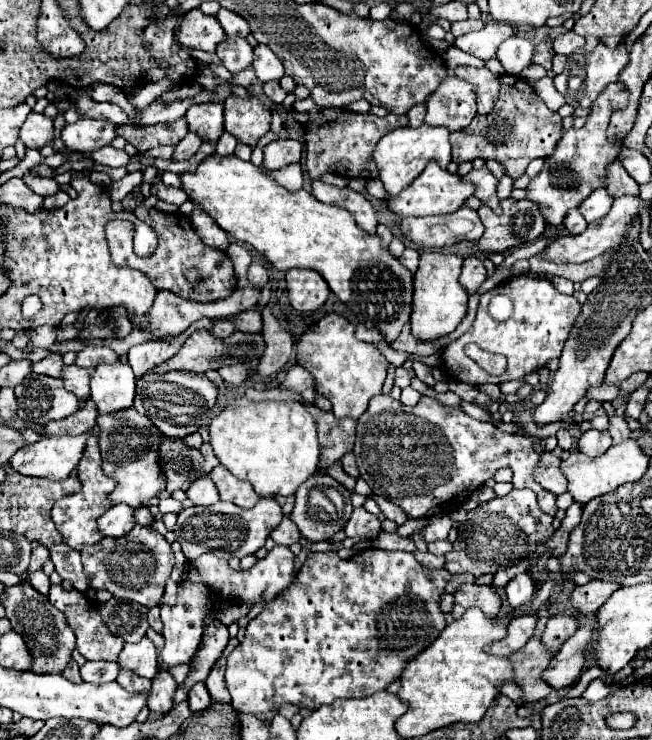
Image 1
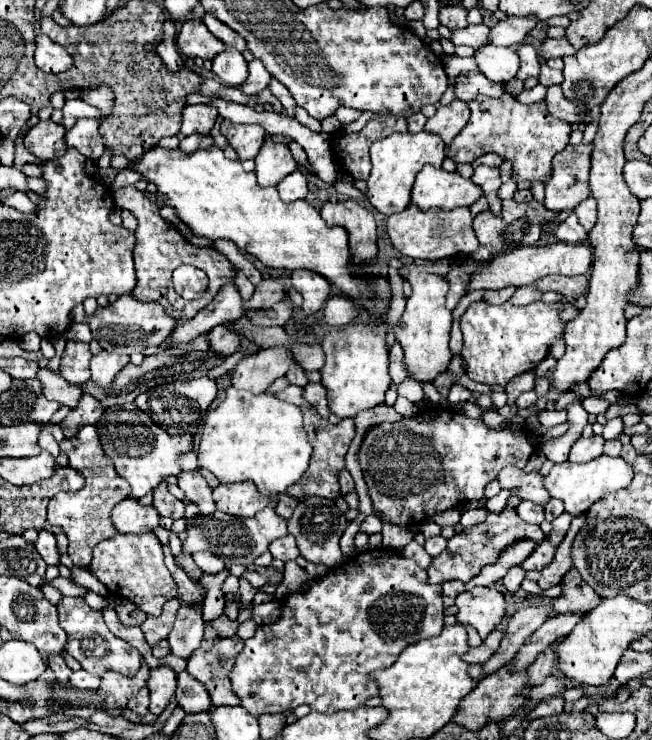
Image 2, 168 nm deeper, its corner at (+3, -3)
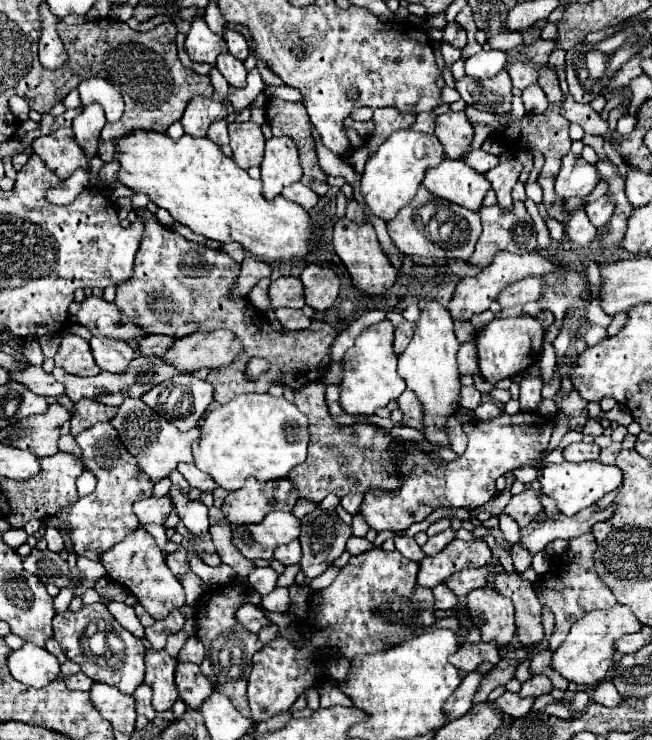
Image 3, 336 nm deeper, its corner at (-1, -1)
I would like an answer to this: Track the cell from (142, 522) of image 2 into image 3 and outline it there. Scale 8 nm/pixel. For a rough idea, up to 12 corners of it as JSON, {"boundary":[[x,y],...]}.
{"boundary":[[170,495],[134,503],[140,523],[162,525],[172,511]]}

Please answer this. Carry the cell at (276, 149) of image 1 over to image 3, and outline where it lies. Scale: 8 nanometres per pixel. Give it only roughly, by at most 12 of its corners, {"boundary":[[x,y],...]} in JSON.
{"boundary":[[288,137],[266,141],[262,195],[272,201],[302,179],[298,147]]}

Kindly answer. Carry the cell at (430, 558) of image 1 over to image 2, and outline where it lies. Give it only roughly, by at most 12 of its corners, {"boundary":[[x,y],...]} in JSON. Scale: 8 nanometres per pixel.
{"boundary":[[410,541],[402,547],[402,555],[414,559],[422,569],[428,569],[432,557],[422,545]]}

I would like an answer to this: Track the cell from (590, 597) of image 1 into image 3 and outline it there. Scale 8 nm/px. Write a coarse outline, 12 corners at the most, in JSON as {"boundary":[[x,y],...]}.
{"boundary":[[500,659],[480,683],[476,691],[478,701],[486,701],[488,693],[498,685],[506,685],[514,679],[516,665]]}

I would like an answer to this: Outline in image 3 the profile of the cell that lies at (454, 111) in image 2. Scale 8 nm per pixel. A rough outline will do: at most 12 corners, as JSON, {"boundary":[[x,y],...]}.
{"boundary":[[464,111],[438,115],[434,135],[450,159],[470,149],[474,129]]}

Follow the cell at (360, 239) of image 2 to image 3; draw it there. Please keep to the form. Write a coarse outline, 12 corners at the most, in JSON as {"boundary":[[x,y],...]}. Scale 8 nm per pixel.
{"boundary":[[370,223],[334,225],[334,251],[354,287],[384,295],[398,271]]}

